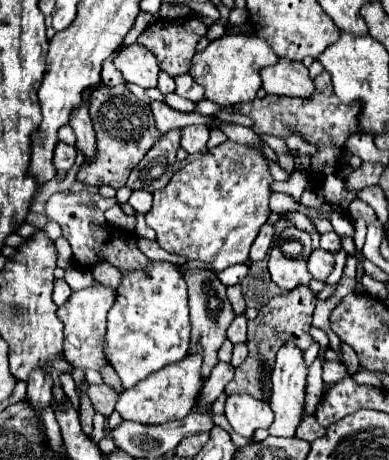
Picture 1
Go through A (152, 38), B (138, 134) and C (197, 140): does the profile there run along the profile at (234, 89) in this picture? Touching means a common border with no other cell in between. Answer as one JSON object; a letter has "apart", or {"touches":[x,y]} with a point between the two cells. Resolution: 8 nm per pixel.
{"A":{"touches":[191,61]},"B":"apart","C":"apart"}

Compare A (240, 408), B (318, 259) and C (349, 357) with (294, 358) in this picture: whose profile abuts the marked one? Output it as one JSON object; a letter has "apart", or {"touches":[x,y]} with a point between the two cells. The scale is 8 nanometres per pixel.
{"A":{"touches":[273,413]},"B":"apart","C":"apart"}

